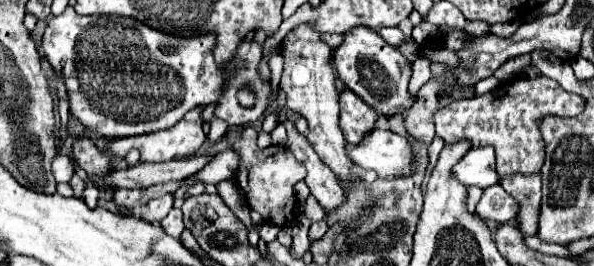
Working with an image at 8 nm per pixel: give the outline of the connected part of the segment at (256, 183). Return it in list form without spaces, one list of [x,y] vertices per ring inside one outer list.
[[[244,127],[242,135],[230,145],[234,153],[238,153],[238,173],[236,183],[246,195],[248,205],[258,211],[266,221],[282,227],[294,219],[294,185],[306,177],[306,167],[294,157],[294,153],[284,145],[270,145],[260,149],[257,145],[258,132],[254,127]]]

